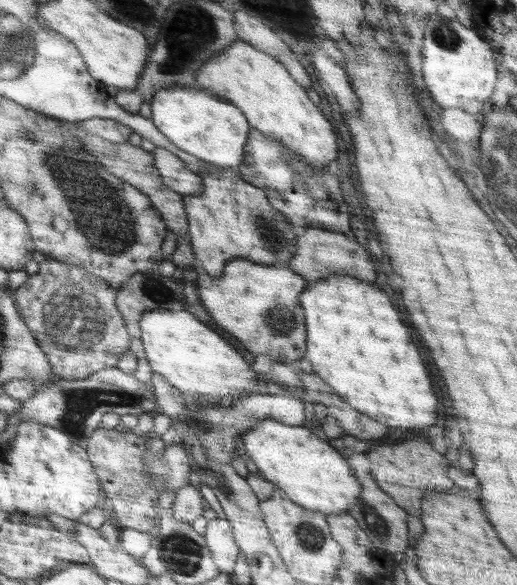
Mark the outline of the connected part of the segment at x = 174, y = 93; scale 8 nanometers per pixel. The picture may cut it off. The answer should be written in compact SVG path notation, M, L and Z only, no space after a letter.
M166 86L153 93L149 104L152 106L151 121L153 124L182 151L187 151L189 154L195 155L205 162L212 163L214 167L218 165L220 168L236 168L241 162L251 125L248 123L244 112L238 109L238 107L235 107L232 103L208 91L204 91L200 87L183 88Z

